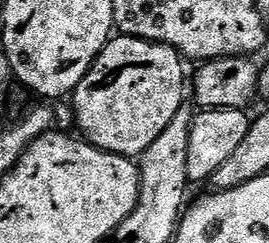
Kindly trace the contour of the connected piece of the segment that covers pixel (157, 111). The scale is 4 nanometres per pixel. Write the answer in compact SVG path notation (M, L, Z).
M115 35L108 43L103 46L102 53L96 57L94 64L88 70L88 74L84 74L84 78L80 82L80 86L76 86L76 90L72 94L72 107L74 109L74 118L76 128L89 143L94 144L97 148L102 148L105 152L114 152L117 156L128 156L131 158L141 157L144 150L148 150L148 146L152 146L152 142L156 142L156 138L160 138L160 134L164 134L164 126L168 126L168 122L172 122L172 118L176 118L176 110L184 107L185 98L188 96L188 72L182 69L184 65L183 57L175 48L170 48L166 44L157 44L151 40L141 40L135 36Z

